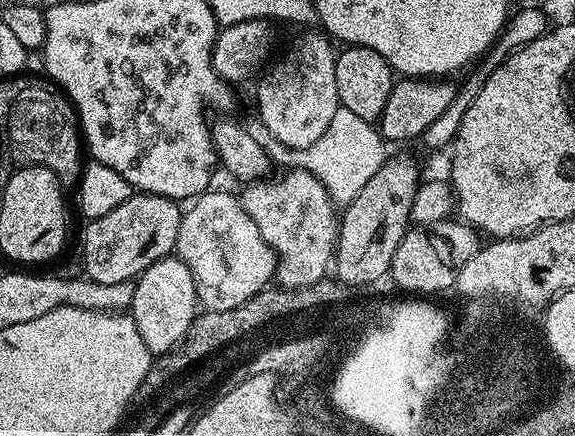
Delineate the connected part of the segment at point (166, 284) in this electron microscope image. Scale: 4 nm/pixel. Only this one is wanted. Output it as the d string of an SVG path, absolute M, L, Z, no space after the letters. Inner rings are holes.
M171 255L152 262L137 276L133 287L134 297L128 309L142 341L153 356L169 353L184 338L198 314L199 299L193 274L179 256Z

